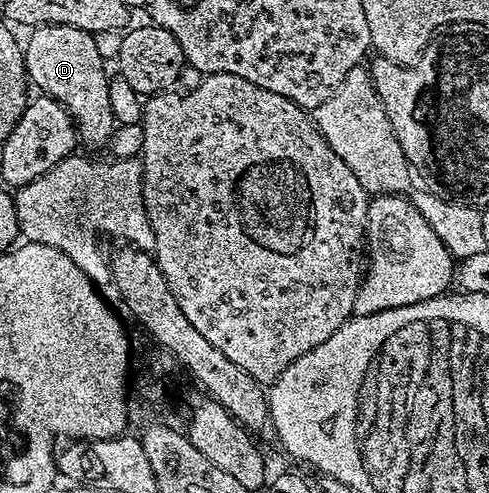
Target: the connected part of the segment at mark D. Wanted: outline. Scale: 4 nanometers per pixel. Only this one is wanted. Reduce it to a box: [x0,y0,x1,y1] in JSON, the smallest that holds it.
[23,25,115,146]

